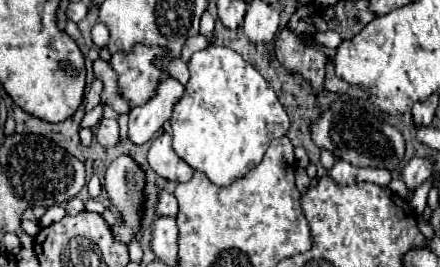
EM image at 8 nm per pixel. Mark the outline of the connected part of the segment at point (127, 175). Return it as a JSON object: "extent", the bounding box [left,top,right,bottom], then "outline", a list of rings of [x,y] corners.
{"extent":[103,154,145,244],"outline":[[[121,154],[109,164],[103,178],[103,188],[107,190],[111,204],[121,214],[121,222],[111,226],[111,234],[117,242],[129,244],[141,230],[139,212],[145,202],[143,186],[145,174],[129,154]]]}

